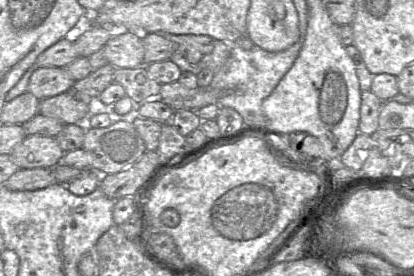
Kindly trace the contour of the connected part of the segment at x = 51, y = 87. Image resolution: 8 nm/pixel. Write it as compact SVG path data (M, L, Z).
M40 67L30 77L27 92L40 101L70 92L76 81L63 67Z

